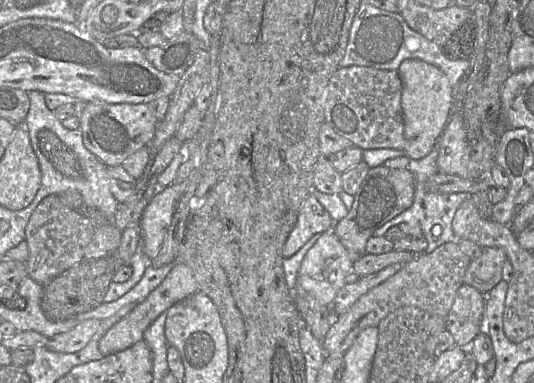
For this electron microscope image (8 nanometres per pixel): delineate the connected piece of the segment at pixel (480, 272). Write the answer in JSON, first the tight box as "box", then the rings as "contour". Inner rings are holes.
{"box":[463,248,506,296],"contour":[[[481,248],[480,254],[470,261],[463,283],[476,288],[483,296],[487,295],[502,280],[502,266],[506,260],[500,248]]]}

